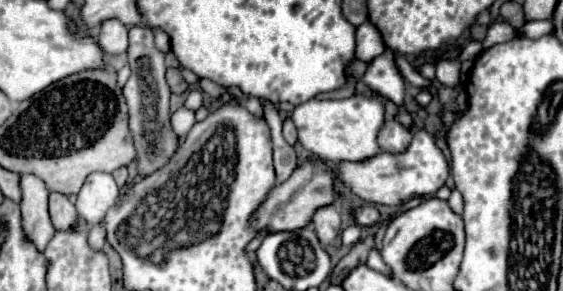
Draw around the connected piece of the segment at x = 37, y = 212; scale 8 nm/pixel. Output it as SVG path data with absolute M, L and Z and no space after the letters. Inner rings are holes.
M24 174L20 180L22 188L22 228L26 238L40 250L46 250L46 244L54 236L54 226L48 214L48 190L38 176Z

